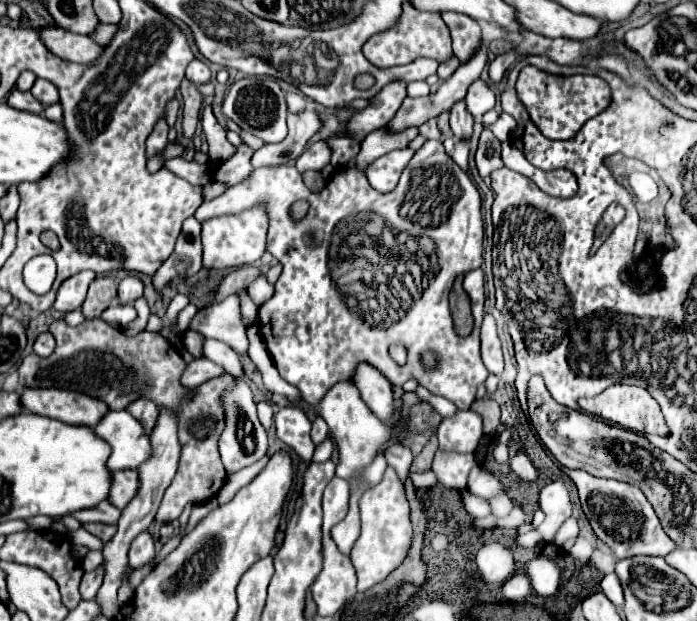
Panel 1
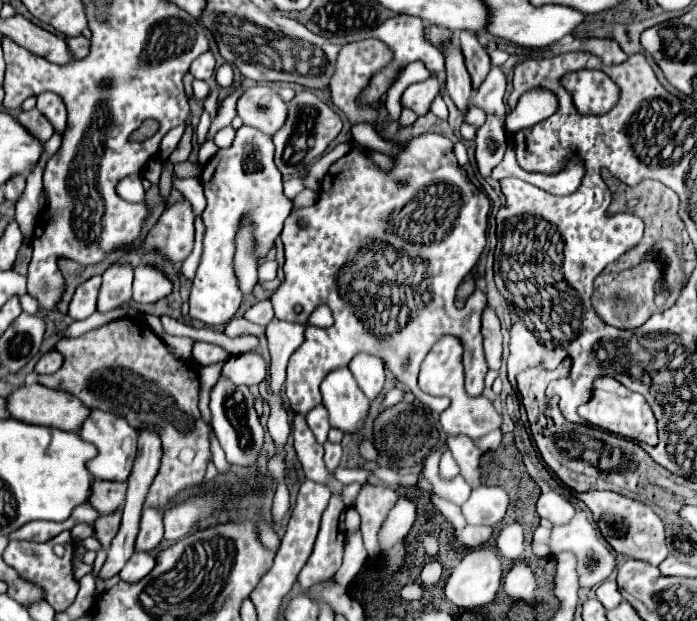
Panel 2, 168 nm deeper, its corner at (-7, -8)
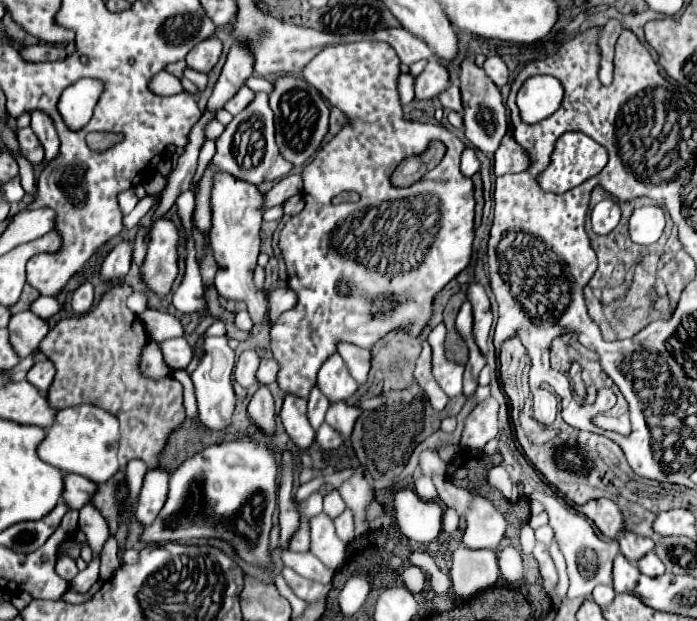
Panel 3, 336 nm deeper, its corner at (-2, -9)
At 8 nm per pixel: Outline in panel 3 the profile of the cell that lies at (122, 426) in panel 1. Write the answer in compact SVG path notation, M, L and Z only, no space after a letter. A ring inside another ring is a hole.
M77 405L61 409L55 417L55 425L47 429L43 445L39 445L39 457L63 473L77 473L95 483L109 481L119 469L119 419L95 405Z

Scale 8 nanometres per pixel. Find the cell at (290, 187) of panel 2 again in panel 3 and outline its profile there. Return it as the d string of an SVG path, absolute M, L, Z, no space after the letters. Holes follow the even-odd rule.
M219 173L219 177L215 177L211 205L213 205L211 247L215 251L215 261L219 267L215 277L215 287L221 297L243 301L247 305L247 311L251 313L253 323L259 323L265 319L267 301L265 301L265 293L259 291L253 283L253 269L257 265L259 247L261 247L259 229L265 211L265 193L247 181L227 177L227 173Z

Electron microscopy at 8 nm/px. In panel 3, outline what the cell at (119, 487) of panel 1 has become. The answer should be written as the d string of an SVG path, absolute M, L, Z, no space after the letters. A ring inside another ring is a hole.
M65 475L65 491L63 491L63 501L71 507L71 509L81 509L87 503L93 501L97 493L97 485L87 479L87 477L79 477L79 475Z

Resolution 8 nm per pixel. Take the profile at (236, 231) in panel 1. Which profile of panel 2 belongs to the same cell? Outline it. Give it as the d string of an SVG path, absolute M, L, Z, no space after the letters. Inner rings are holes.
M240 126L230 148L220 148L204 166L200 174L204 194L208 200L206 210L202 212L204 222L204 250L200 264L194 276L192 294L190 294L190 318L198 318L204 324L228 324L236 310L240 308L242 294L232 268L234 258L234 238L238 232L240 218L248 214L256 230L256 252L258 258L264 258L266 252L274 246L276 238L282 232L282 224L292 210L290 200L284 200L282 194L282 174L274 164L274 144L270 136L252 128Z

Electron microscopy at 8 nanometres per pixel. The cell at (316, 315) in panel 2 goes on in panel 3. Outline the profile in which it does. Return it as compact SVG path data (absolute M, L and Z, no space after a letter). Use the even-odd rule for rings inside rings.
M277 289L269 293L269 315L271 315L271 325L277 323L279 315L289 311L295 305L295 293L291 289Z

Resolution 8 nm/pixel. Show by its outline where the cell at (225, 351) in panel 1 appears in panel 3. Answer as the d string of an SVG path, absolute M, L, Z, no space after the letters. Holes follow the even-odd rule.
M177 337L177 339L169 339L169 341L163 341L159 343L161 345L161 351L163 351L163 357L165 357L165 363L175 371L175 369L185 369L191 359L193 359L193 351L191 351L191 345L187 343L187 339L183 337Z

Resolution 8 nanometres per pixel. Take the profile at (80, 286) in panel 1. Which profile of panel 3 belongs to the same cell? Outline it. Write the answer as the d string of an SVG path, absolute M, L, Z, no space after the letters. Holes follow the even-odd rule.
M83 283L75 289L73 297L71 297L71 307L77 315L83 315L91 309L93 305L93 285L91 283Z

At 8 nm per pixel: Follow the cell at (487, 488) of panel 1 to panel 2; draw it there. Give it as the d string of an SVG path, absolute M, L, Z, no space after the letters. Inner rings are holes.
M458 434L458 436L448 436L446 444L450 446L450 452L452 456L456 458L458 466L460 466L460 472L462 476L466 478L466 482L476 488L480 486L480 470L478 470L478 462L480 462L480 456L482 452L472 444L472 440L464 434Z

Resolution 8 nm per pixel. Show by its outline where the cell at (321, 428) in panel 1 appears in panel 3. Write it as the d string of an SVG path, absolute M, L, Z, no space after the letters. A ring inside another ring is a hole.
M313 389L311 397L307 401L309 401L309 407L307 407L309 423L311 423L313 429L319 429L321 423L325 421L325 413L329 409L329 401L327 401L327 397L323 397L323 393L319 389Z

